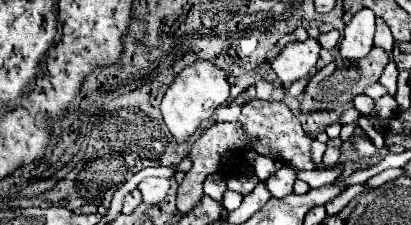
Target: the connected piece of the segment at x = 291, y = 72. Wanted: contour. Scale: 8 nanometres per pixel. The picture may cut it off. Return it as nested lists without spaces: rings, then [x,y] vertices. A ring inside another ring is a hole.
[[[307,39],[303,43],[293,41],[293,43],[287,43],[287,47],[277,55],[271,67],[287,87],[299,79],[309,77],[317,69],[319,51],[321,51],[321,45],[317,39]]]

